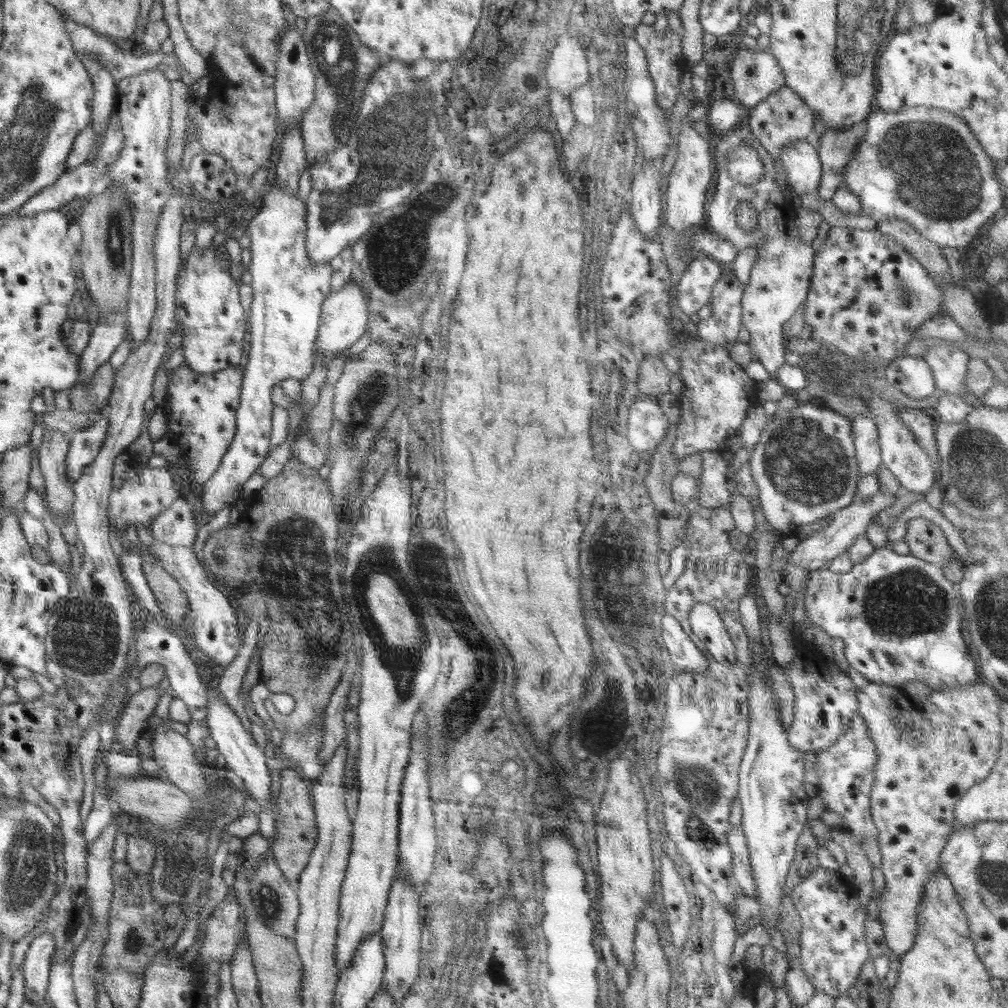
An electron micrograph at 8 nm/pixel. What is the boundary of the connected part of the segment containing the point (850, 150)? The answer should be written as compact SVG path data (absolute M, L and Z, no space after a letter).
M862 121L846 130L828 128L818 140L814 140L822 167L821 181L817 188L822 202L830 202L832 195L844 186L843 170L865 134L866 123Z

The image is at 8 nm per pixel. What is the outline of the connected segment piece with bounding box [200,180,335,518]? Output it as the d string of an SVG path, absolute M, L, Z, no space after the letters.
M278 180L268 193L263 194L261 209L248 223L247 235L251 239L247 251L250 258L248 271L253 290L248 314L250 352L244 365L235 436L200 496L202 514L208 518L235 505L240 489L267 457L274 408L270 398L272 388L289 378L302 382L313 371L322 303L331 292L330 277L335 270L329 262L311 262L308 258L304 208L297 192L289 194Z

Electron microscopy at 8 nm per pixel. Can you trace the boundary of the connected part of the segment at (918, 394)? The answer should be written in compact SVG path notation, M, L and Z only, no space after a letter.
M900 357L890 362L884 374L890 385L915 400L922 401L935 390L932 372L922 357Z

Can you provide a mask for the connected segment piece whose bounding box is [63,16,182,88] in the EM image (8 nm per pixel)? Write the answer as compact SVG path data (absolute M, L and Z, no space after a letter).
M65 16L63 17L63 20L66 22L65 28L68 29L73 48L76 49L79 58L82 60L82 56L91 56L91 58L96 60L102 70L107 70L111 73L112 77L114 77L116 88L123 83L122 78L128 80L131 76L139 75L141 72L150 70L151 68L157 68L161 64L165 67L170 67L181 74L182 69L178 67L178 63L176 63L174 52L166 54L159 49L158 52L153 52L152 54L147 53L142 56L137 56L136 54L131 53L131 50L125 50L124 48L120 50L120 46L116 46L116 42L112 44L112 42L106 38L106 35L99 33L93 28L77 24L76 21L65 18Z

